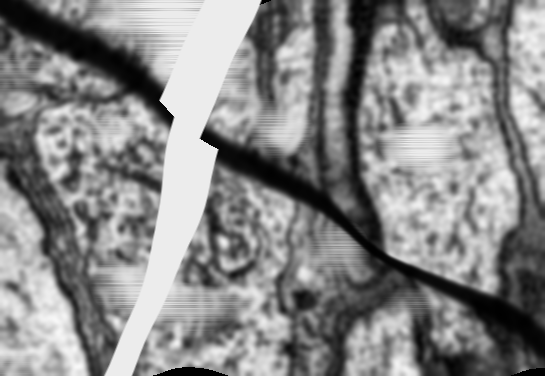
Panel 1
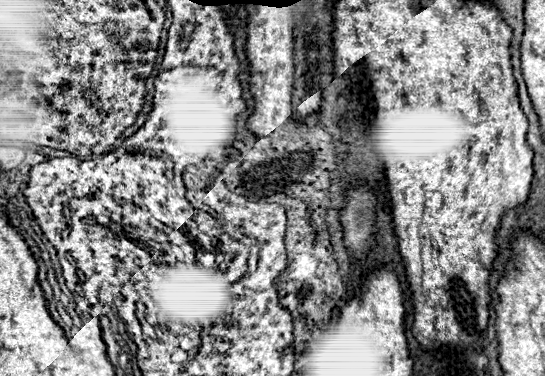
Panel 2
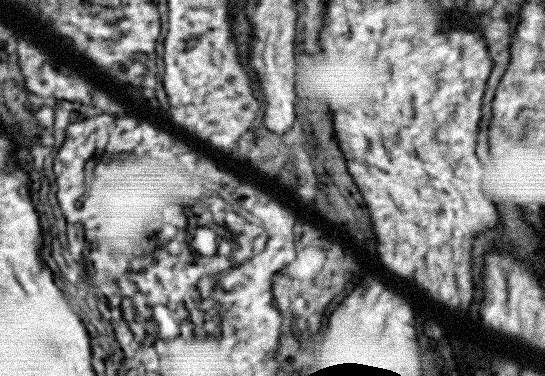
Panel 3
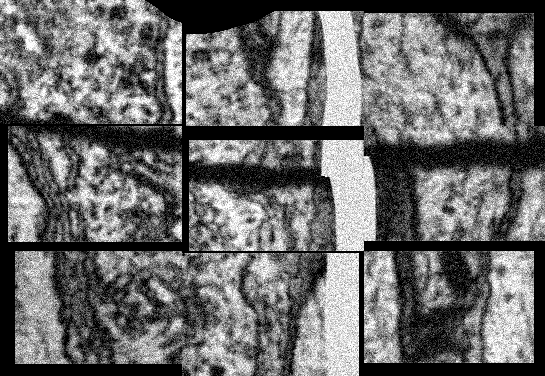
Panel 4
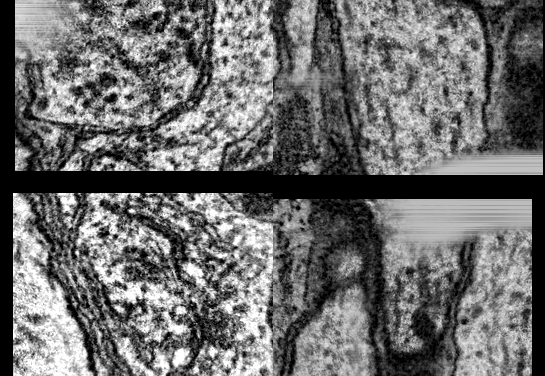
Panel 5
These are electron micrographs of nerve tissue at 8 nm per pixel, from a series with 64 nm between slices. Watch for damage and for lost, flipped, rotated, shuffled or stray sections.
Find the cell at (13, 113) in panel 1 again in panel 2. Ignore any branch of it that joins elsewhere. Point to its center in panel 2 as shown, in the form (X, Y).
(8, 159)

